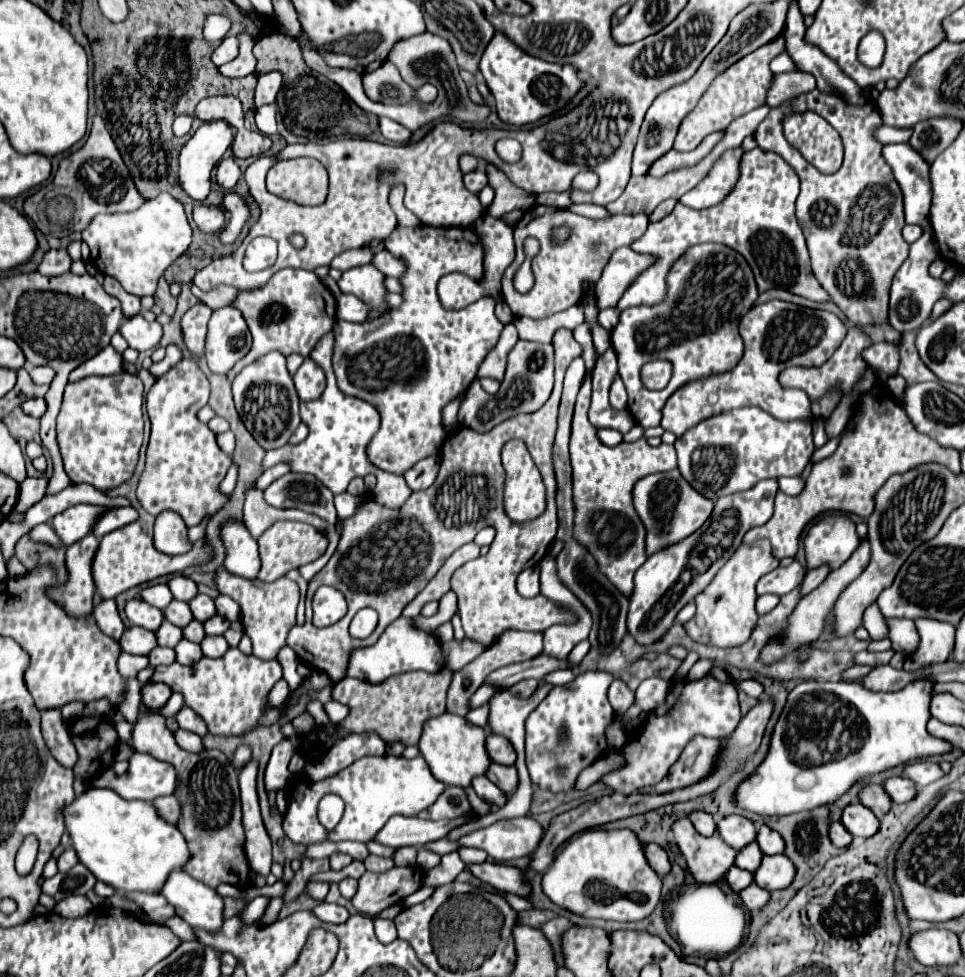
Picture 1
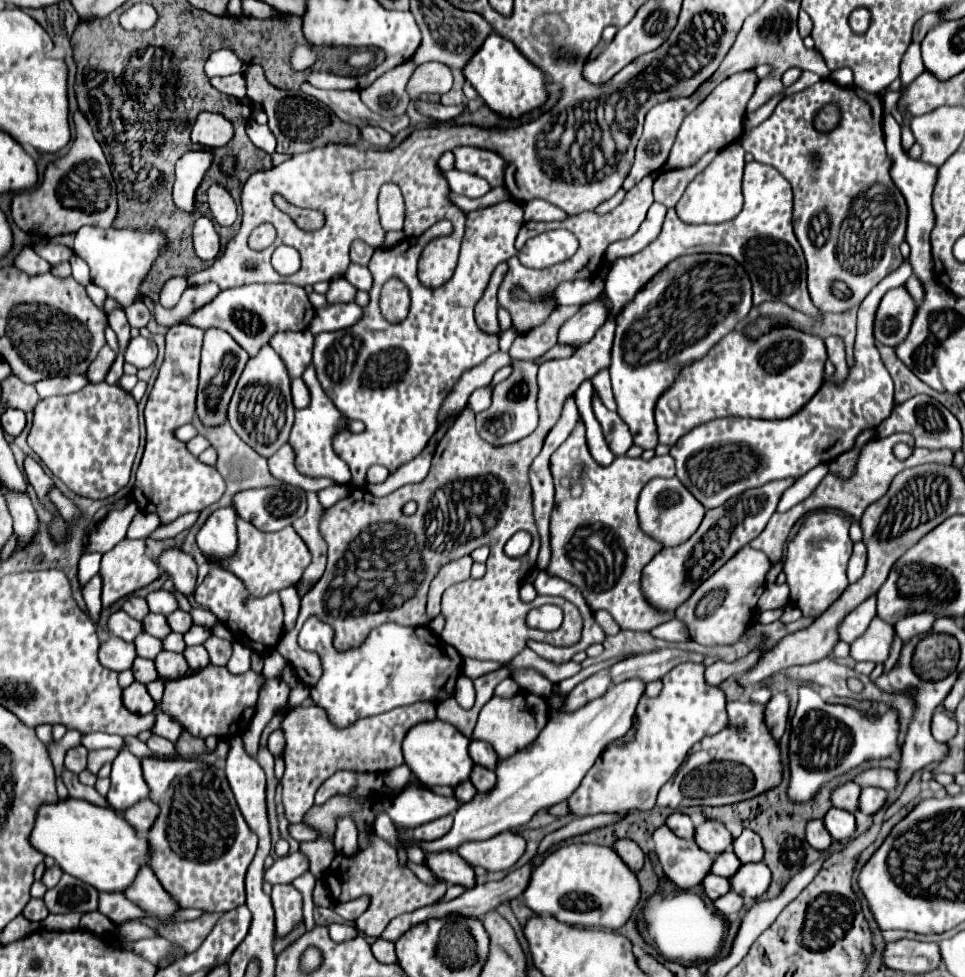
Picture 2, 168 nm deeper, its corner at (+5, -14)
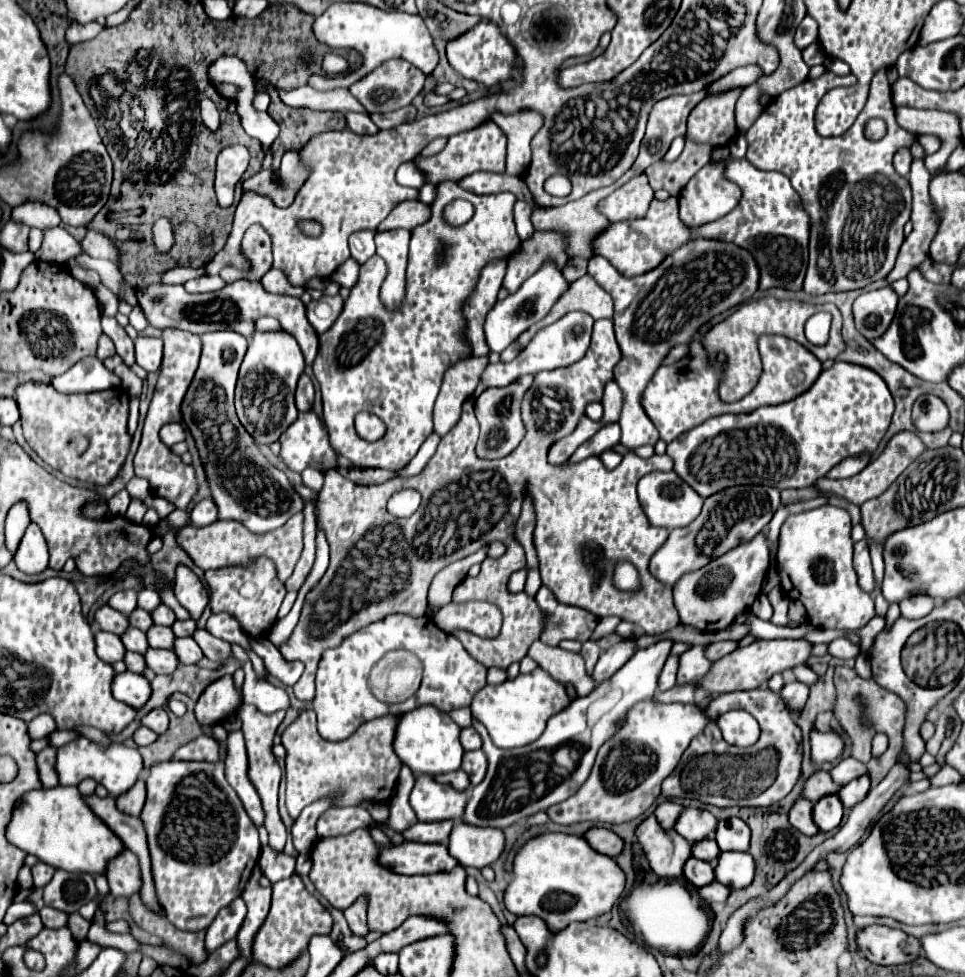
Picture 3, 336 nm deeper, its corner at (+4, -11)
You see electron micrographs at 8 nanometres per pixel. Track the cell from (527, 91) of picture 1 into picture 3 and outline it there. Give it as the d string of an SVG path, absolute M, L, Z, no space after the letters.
M480 21L474 29L468 29L460 37L446 43L446 53L450 65L466 79L482 81L488 87L494 87L506 79L512 77L512 65L516 59L516 51L510 45L510 41L500 33L498 25L492 21Z

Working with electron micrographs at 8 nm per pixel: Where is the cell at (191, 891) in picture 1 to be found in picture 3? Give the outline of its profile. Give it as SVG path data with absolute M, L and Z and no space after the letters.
M122 849L114 859L108 861L106 879L114 897L128 897L128 893L140 891L140 867L136 855L130 849Z

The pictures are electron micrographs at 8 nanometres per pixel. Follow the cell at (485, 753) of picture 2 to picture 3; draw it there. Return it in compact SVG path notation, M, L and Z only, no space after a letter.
M464 727L464 729L460 731L460 743L462 743L462 747L464 747L466 751L474 751L474 749L480 749L480 747L482 747L482 745L480 745L480 735L476 733L474 727Z

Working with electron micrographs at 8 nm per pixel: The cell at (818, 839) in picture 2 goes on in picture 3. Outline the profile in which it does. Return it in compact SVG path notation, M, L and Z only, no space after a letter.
M800 797L792 803L792 807L788 811L788 821L790 821L790 825L794 825L804 835L816 835L818 829L814 825L810 813L812 813L812 801Z

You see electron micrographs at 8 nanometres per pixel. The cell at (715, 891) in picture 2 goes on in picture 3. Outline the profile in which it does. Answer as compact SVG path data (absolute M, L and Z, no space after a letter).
M690 857L690 859L684 863L682 875L684 875L692 885L700 887L700 885L706 885L708 881L712 881L712 867L710 867L710 863L706 863L706 861L700 861L700 859Z

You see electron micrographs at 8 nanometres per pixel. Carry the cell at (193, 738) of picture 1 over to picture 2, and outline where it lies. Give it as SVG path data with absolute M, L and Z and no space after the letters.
M159 736L149 738L149 740L147 740L147 746L149 746L149 750L151 750L153 754L157 754L157 756L165 756L165 758L177 758L177 756L179 756L177 746L175 746L173 742L169 742L169 740L159 738Z

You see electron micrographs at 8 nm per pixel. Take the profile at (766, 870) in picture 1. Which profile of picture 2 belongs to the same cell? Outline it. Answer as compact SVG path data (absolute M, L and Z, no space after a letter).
M743 864L731 878L731 890L743 898L761 898L771 884L771 870L767 864Z

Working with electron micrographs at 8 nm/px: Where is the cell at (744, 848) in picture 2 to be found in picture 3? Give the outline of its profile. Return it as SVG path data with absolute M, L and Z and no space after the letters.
M738 817L718 821L716 827L716 843L720 851L748 851L750 829Z

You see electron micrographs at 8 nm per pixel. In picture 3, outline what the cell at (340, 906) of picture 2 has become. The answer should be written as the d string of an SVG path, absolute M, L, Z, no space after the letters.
M356 901L356 905L348 907L344 911L344 917L350 925L350 931L358 937L366 937L370 933L368 923L366 923L366 913L364 913L364 901Z

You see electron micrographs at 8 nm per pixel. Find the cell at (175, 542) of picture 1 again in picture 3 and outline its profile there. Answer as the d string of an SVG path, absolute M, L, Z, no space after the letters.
M184 565L176 569L174 579L174 595L180 601L180 605L190 613L190 619L198 621L208 605L208 589L202 585L202 581Z

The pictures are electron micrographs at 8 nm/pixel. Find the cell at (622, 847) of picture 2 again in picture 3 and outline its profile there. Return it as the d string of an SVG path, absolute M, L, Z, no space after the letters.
M592 827L592 829L588 829L584 833L584 839L588 841L588 845L592 845L594 851L598 851L602 855L608 855L608 857L620 855L620 851L624 847L622 839L616 833L604 829L604 827Z

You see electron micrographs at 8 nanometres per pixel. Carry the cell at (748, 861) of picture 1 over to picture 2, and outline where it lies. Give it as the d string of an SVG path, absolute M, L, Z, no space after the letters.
M729 848L727 852L723 852L723 854L717 856L717 860L715 860L715 864L713 864L713 874L719 874L719 876L729 878L729 876L735 876L735 872L737 872L739 868L741 868L741 862L739 862L739 858L735 856L733 848Z

